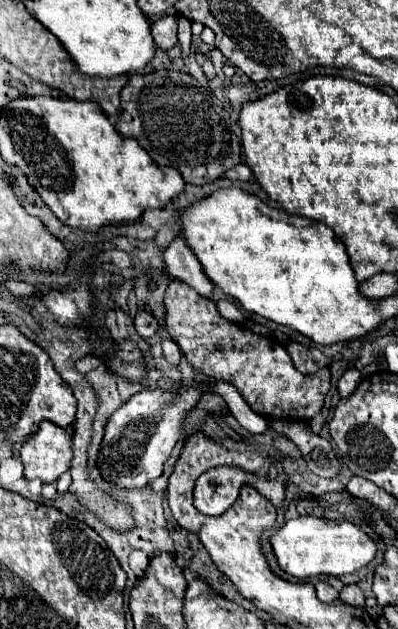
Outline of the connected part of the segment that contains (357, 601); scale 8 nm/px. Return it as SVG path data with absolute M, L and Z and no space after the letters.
M346 584L340 590L340 600L344 600L346 604L352 604L352 606L364 606L364 594L356 584Z

